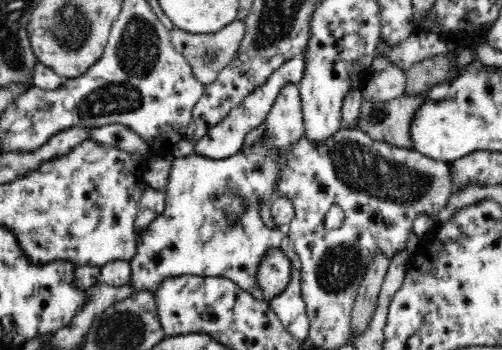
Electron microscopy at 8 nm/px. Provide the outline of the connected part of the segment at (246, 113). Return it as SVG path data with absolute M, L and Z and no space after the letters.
M301 54L301 56L285 62L285 64L271 76L270 82L267 82L267 85L255 90L255 93L245 96L245 98L243 98L243 104L241 104L239 108L233 108L219 124L209 130L207 136L198 140L196 155L213 159L227 159L232 155L238 154L242 150L243 140L247 138L247 134L251 134L255 128L265 123L267 114L271 110L273 101L277 94L279 94L281 86L287 84L287 82L293 82L296 86L299 86L301 76L303 76L303 55L304 54Z

